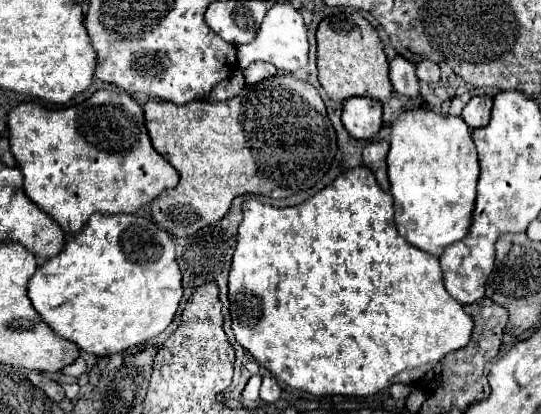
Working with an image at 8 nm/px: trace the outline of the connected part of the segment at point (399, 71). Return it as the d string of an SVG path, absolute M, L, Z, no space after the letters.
M402 56L390 60L390 80L392 80L392 86L394 86L396 94L408 96L412 100L420 100L422 106L426 106L424 98L420 96L420 86L418 86L418 78L416 78L416 66L412 62L404 60Z

